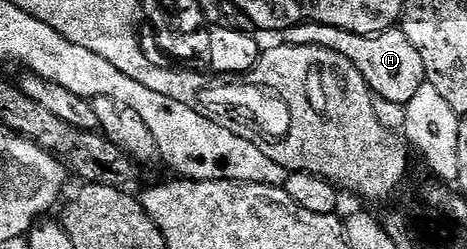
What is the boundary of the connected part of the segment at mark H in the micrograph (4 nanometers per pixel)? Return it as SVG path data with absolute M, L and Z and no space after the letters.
M306 21L282 31L281 38L284 43L296 48L316 46L320 52L332 50L345 56L361 72L361 76L365 76L372 95L379 97L380 94L385 101L392 102L398 108L406 107L407 102L417 96L417 90L427 81L427 69L421 60L421 52L417 52L401 28L385 30L382 34L354 34L324 22Z

